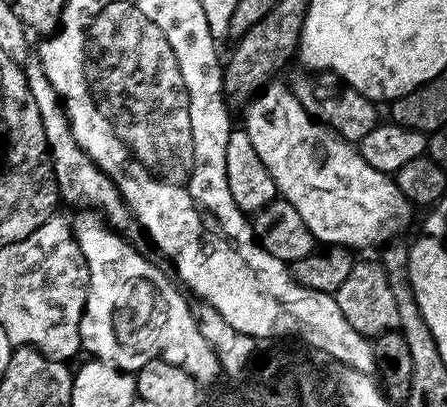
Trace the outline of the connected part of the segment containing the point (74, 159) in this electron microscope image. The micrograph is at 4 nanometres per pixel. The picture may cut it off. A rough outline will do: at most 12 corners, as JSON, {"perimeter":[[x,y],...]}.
{"perimeter":[[26,70],[63,203],[130,236],[134,215],[72,136],[56,88]]}

